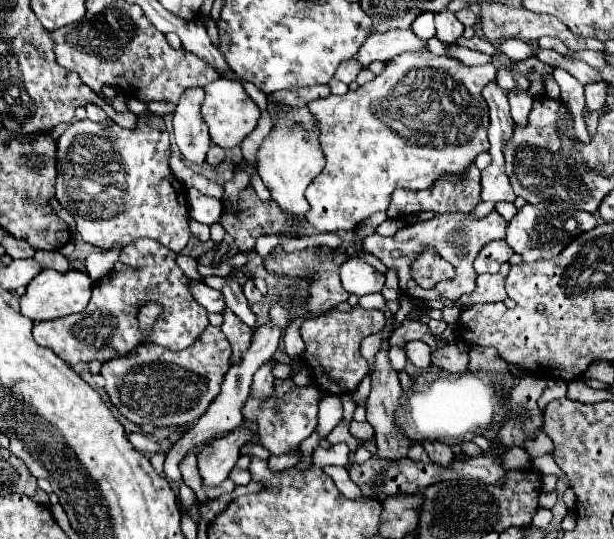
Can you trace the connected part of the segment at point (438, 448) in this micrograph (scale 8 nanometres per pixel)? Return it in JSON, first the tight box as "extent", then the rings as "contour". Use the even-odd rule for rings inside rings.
{"extent":[422,442,454,466],"contour":[[[424,442],[422,446],[424,446],[426,454],[430,456],[430,460],[432,460],[434,464],[446,466],[446,464],[450,464],[450,462],[454,460],[452,448],[450,448],[448,444],[444,444],[444,442]]]}

